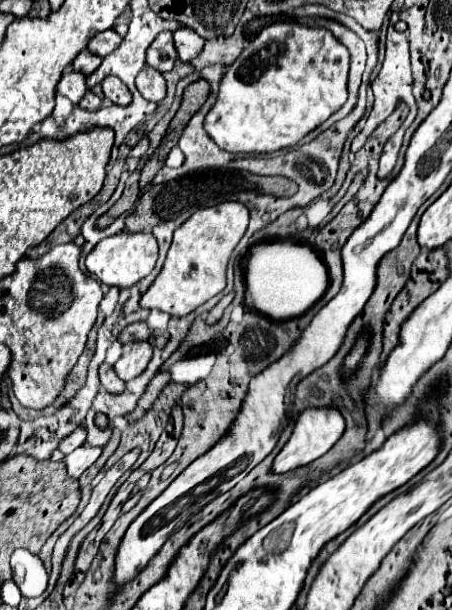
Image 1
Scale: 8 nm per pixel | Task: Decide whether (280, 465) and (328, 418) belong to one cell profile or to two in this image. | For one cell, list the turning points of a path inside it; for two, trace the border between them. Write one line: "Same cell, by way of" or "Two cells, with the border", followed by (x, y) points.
Same cell, by way of (312, 443)

